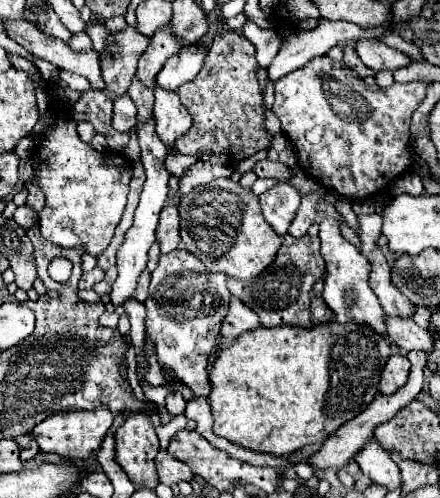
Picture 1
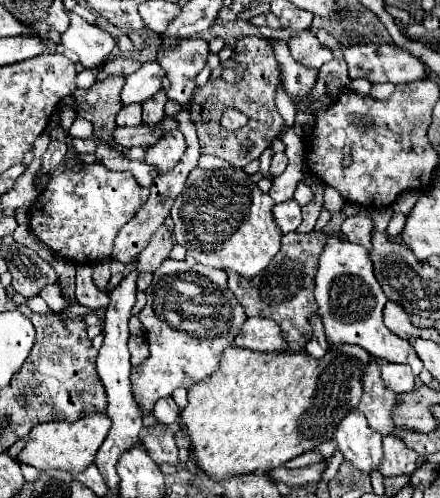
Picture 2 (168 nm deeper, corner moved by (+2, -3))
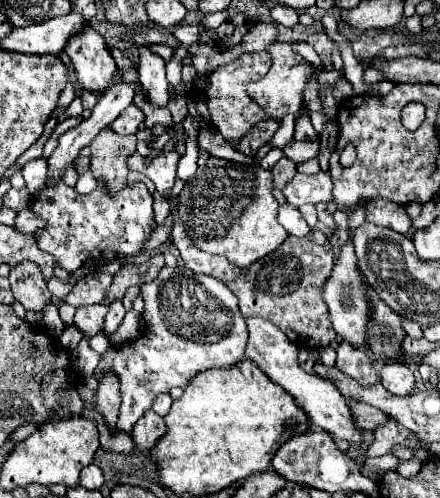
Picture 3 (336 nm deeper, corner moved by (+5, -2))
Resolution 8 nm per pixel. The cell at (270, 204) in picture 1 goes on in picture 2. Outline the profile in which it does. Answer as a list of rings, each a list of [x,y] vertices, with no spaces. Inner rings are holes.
[[[285,201],[275,205],[273,215],[283,233],[291,233],[301,225],[301,207],[297,201]]]

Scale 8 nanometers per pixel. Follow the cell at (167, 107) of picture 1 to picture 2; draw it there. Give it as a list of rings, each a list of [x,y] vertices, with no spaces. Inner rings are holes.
[[[165,131],[163,137],[147,151],[145,161],[157,169],[157,175],[169,173],[185,153],[187,145],[181,131]]]

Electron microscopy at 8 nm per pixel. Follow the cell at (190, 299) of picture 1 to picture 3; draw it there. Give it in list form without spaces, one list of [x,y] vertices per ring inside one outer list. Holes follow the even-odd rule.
[[[164,266],[152,282],[142,284],[146,334],[120,348],[108,348],[96,374],[104,370],[116,372],[122,386],[122,404],[118,416],[118,430],[130,432],[134,422],[142,418],[158,394],[170,388],[186,388],[190,378],[208,368],[224,368],[244,358],[248,340],[246,320],[238,310],[238,298],[230,288],[208,274],[196,274],[190,268]]]

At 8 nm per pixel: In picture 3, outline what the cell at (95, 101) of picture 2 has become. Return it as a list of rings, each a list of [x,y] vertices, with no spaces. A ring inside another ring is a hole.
[[[108,126],[106,130],[98,132],[98,138],[90,142],[92,150],[92,172],[96,180],[108,182],[110,192],[118,192],[126,184],[126,162],[128,156],[136,152],[136,138],[126,138],[114,134]]]

